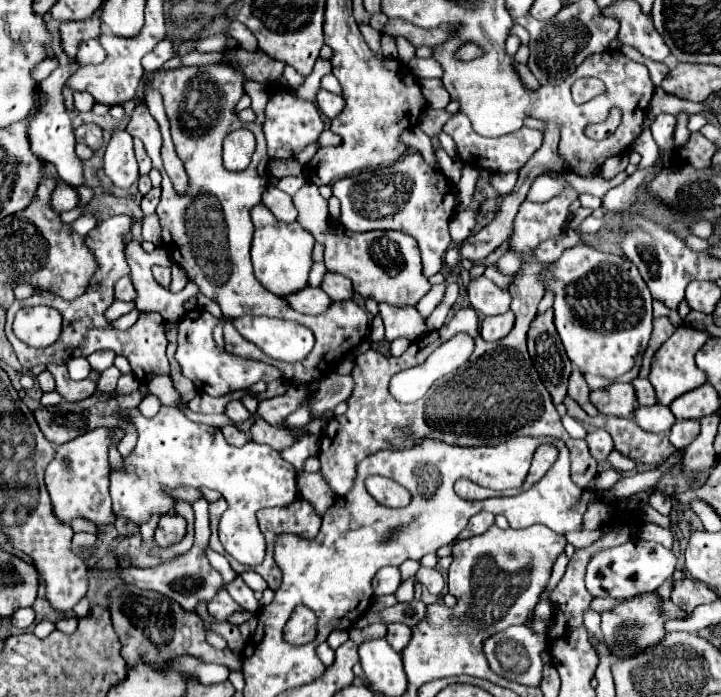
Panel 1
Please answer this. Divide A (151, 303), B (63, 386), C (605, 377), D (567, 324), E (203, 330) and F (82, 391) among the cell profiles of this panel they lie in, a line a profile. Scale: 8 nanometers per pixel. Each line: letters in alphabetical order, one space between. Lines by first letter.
A
B F
C D
E

